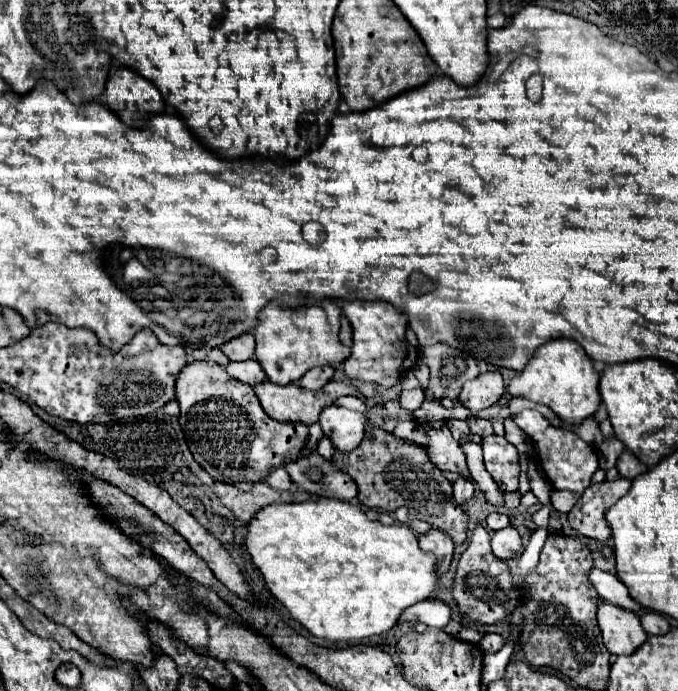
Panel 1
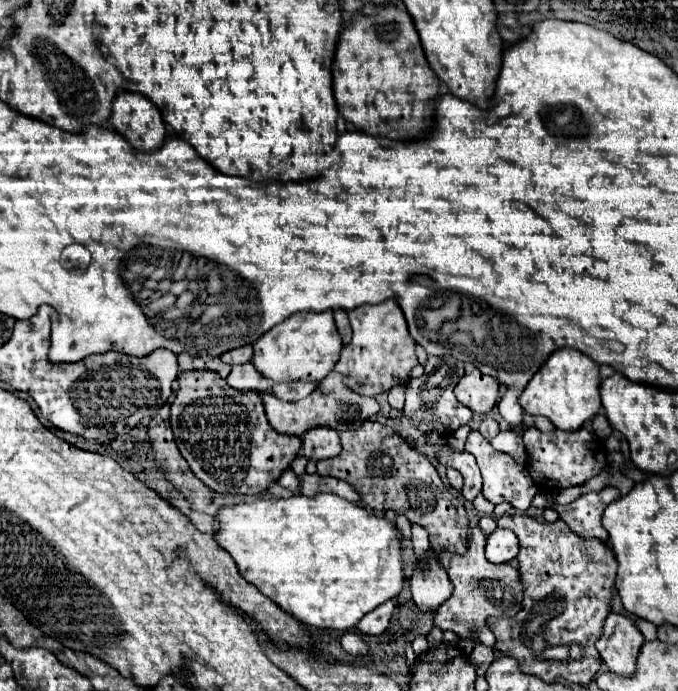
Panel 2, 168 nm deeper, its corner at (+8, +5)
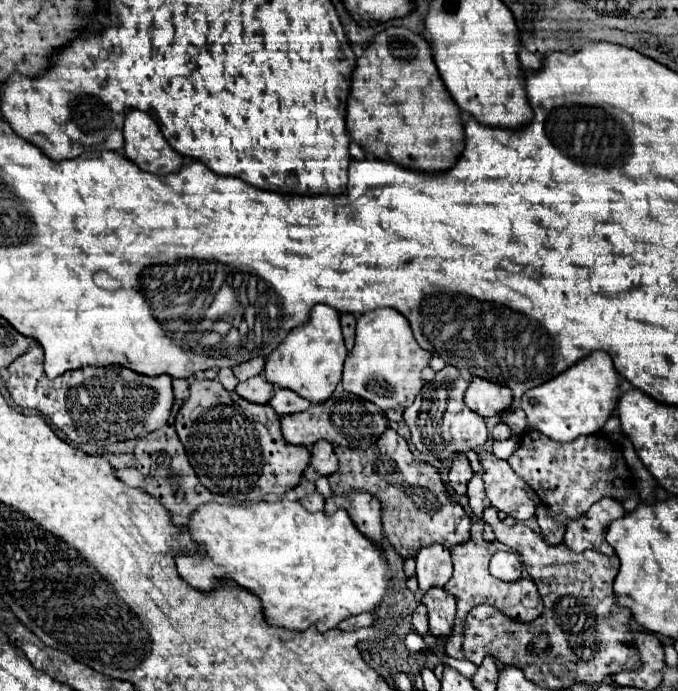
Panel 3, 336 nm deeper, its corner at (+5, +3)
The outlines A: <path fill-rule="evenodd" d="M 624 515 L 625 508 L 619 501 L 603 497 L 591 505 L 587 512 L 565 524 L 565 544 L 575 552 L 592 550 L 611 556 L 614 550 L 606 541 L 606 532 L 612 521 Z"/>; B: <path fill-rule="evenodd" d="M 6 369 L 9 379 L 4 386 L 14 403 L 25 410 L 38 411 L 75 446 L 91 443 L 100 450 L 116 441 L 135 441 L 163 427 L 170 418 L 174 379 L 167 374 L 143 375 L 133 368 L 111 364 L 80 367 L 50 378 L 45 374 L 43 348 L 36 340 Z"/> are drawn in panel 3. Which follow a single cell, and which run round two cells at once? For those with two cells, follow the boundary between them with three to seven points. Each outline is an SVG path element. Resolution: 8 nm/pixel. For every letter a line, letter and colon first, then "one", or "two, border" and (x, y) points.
A: one
B: one

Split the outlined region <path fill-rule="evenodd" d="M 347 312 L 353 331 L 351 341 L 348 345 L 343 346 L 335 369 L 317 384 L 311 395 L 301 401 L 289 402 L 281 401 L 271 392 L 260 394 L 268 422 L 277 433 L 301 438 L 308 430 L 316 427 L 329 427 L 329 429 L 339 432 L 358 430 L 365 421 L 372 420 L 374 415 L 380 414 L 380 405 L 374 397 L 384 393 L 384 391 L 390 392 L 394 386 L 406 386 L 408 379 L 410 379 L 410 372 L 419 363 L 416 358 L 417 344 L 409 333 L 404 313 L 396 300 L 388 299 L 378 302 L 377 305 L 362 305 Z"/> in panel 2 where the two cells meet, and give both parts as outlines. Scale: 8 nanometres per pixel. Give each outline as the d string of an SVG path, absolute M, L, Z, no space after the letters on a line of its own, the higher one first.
M396 300L362 305L347 312L353 334L349 344L343 346L333 370L340 373L344 385L355 390L355 393L372 398L384 391L390 392L394 386L406 386L410 372L419 363L416 358L417 344L409 333L404 313Z
M332 371L328 373L311 395L301 401L281 401L274 397L271 392L260 394L264 404L268 422L277 433L302 437L304 433L316 427L329 427L334 431L352 431L360 429L365 421L372 420L372 417L380 414L380 405L375 398L366 397L364 394L355 393L348 386L344 385L340 373Z

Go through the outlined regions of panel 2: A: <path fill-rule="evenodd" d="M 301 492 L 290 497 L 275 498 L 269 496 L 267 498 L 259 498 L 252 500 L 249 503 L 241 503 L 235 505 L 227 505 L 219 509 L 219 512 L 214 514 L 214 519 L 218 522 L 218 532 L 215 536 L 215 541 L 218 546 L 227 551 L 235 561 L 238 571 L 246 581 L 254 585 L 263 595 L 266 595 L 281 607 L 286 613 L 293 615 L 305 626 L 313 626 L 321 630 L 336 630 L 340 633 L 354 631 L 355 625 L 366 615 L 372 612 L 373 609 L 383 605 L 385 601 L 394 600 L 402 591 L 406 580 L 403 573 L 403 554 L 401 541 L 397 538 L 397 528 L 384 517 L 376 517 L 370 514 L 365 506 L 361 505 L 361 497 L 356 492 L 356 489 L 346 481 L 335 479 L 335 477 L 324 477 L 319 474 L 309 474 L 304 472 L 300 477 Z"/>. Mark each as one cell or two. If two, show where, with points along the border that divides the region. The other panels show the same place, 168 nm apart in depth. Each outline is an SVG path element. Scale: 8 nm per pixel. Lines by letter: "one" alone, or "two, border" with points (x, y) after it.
A: two, border (300, 493), (313, 496), (319, 492), (331, 492), (347, 500), (359, 503)

